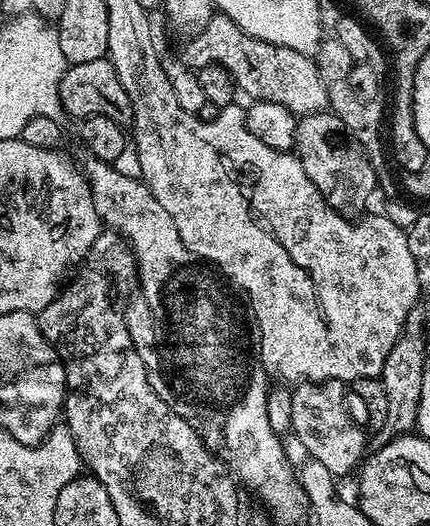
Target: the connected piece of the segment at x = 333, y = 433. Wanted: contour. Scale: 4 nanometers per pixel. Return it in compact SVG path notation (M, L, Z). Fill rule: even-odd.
M335 379L321 383L302 383L295 389L298 390L290 397L290 425L299 443L306 448L305 456L317 459L323 467L328 467L330 476L335 479L341 479L345 473L353 474L361 466L367 452L368 433L359 422L359 426L354 422L346 406L347 382Z

